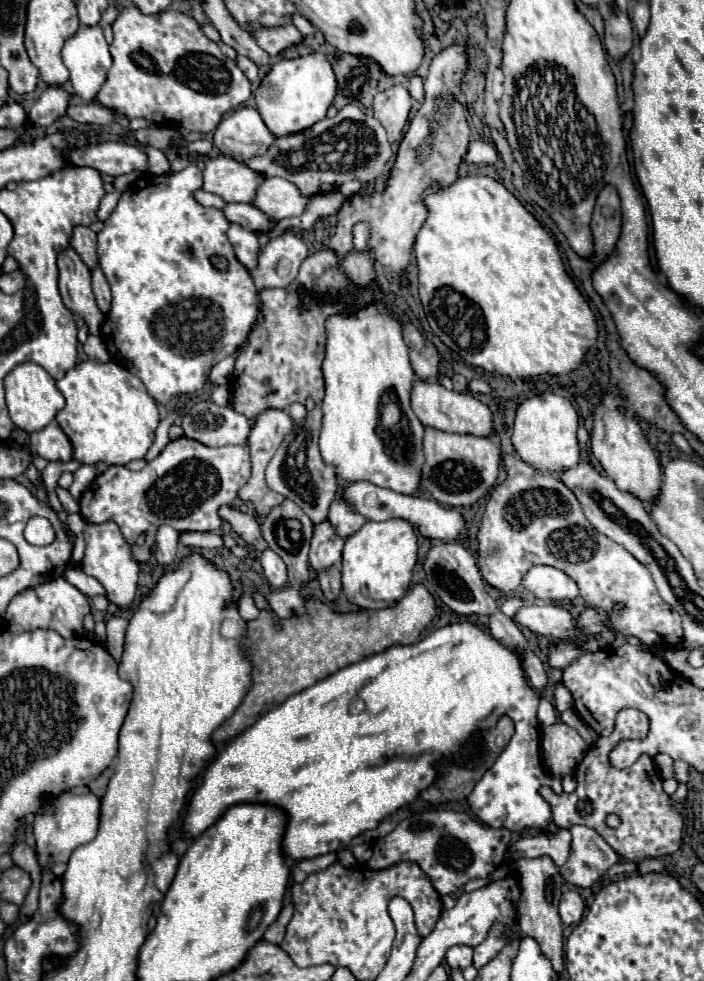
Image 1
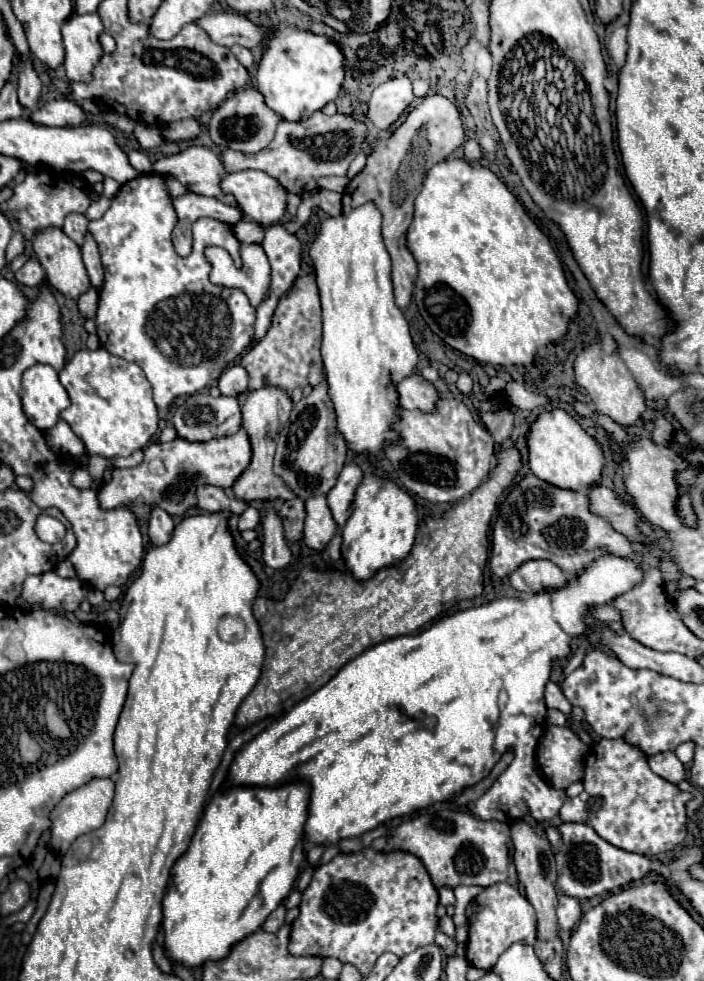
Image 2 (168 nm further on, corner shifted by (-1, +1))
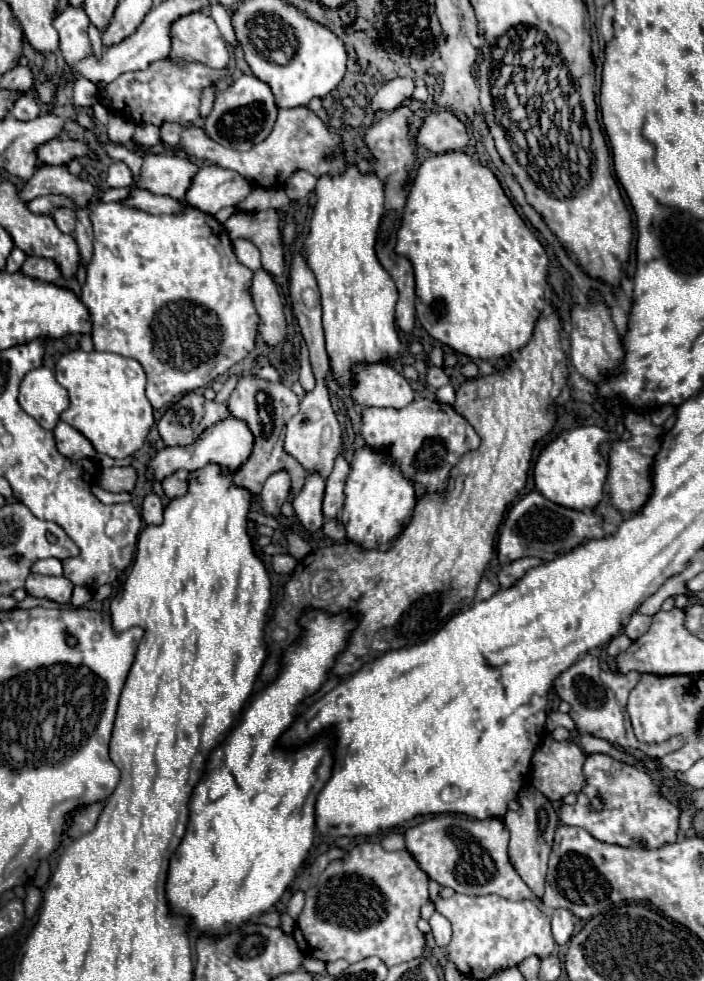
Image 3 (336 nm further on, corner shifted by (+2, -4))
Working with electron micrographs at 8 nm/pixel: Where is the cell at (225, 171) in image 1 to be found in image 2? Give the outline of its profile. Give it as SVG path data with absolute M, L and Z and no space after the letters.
M189 147L173 157L165 157L153 163L153 171L159 175L171 175L179 179L189 191L221 199L223 203L235 205L233 195L221 191L221 179L227 171L221 157L207 147Z

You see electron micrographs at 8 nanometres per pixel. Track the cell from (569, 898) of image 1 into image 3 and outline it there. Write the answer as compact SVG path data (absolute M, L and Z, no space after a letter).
M558 908L552 912L552 936L554 942L558 946L564 946L574 932L574 922L572 922L572 914L564 908Z

